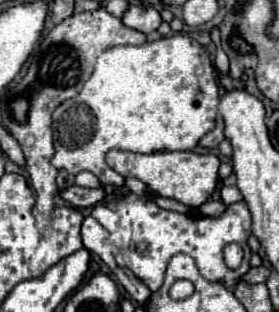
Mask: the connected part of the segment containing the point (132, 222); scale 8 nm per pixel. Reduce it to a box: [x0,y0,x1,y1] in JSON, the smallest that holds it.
[104,193,252,291]

